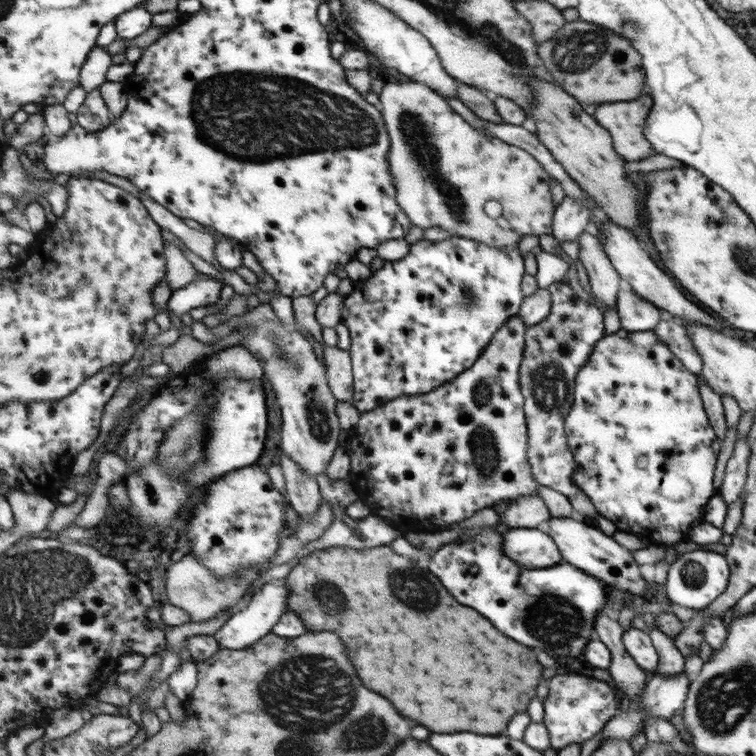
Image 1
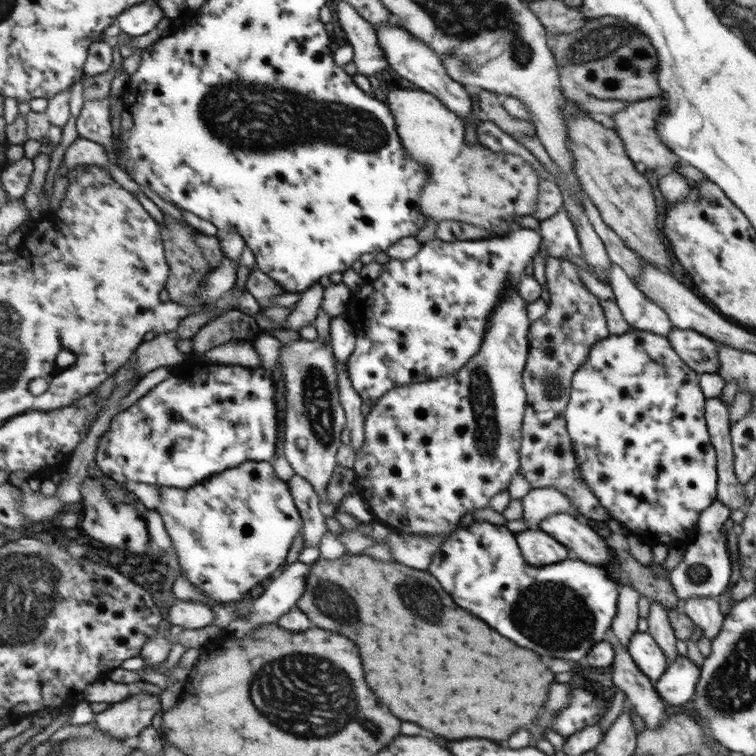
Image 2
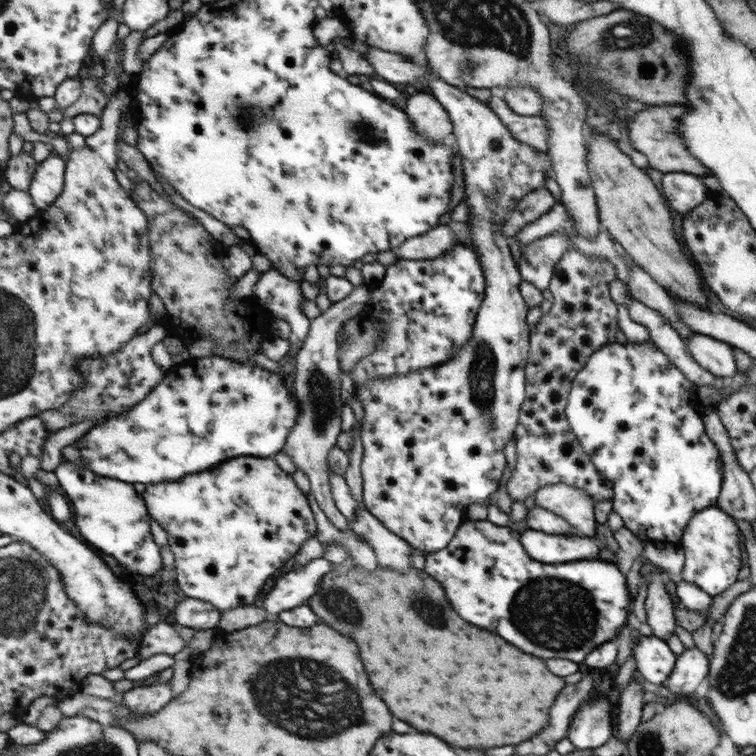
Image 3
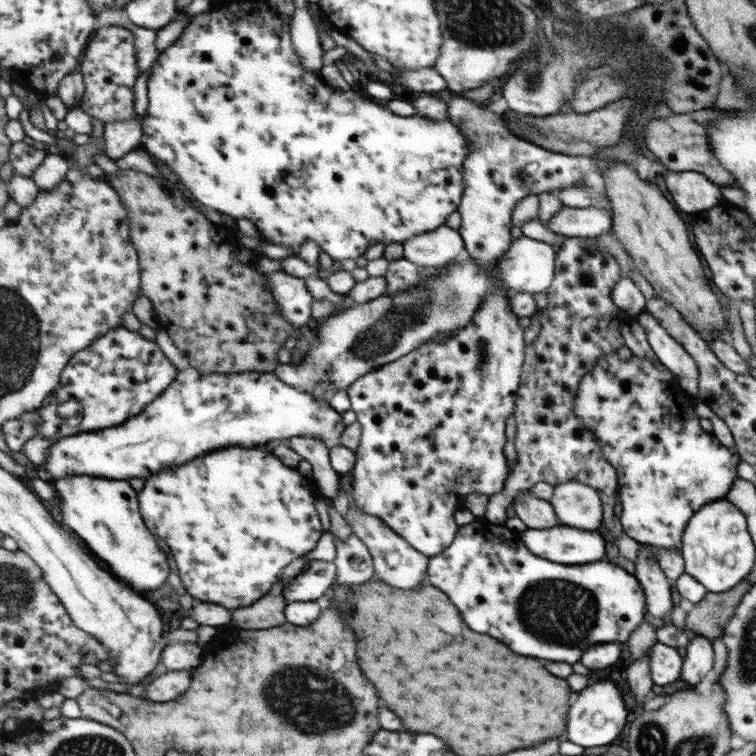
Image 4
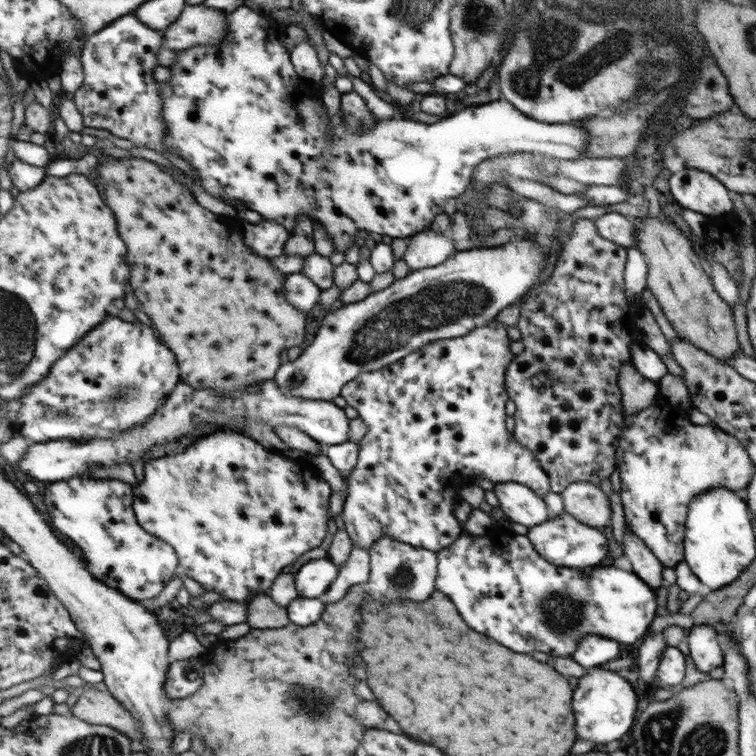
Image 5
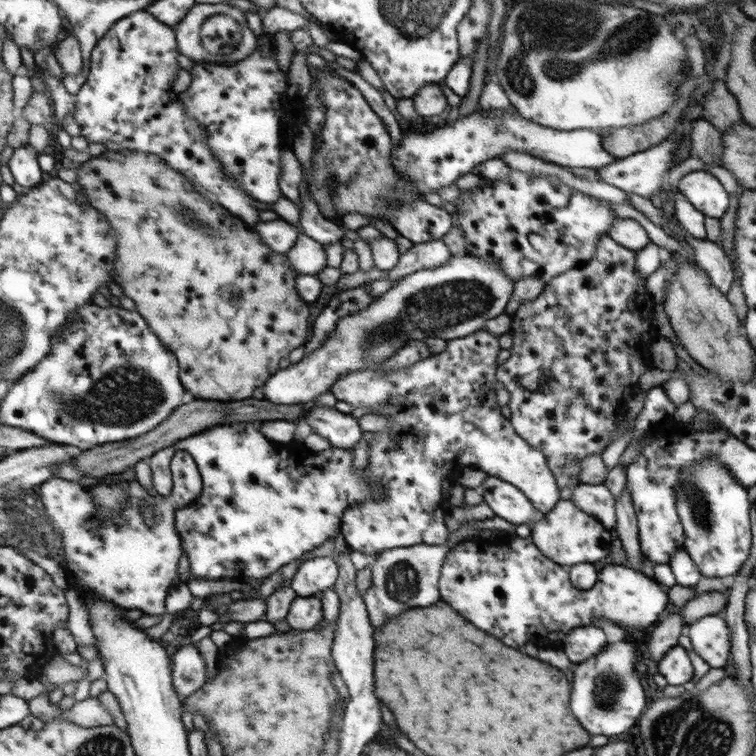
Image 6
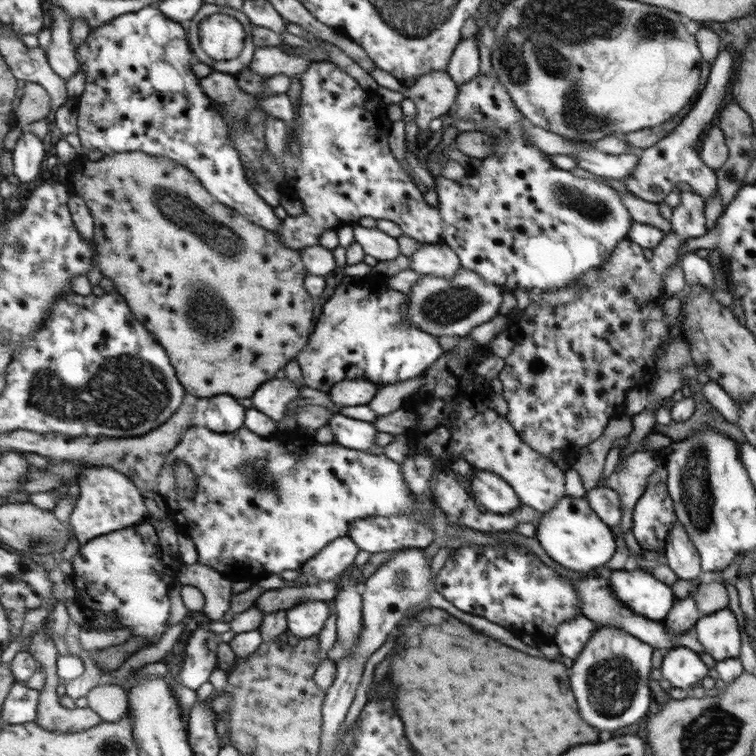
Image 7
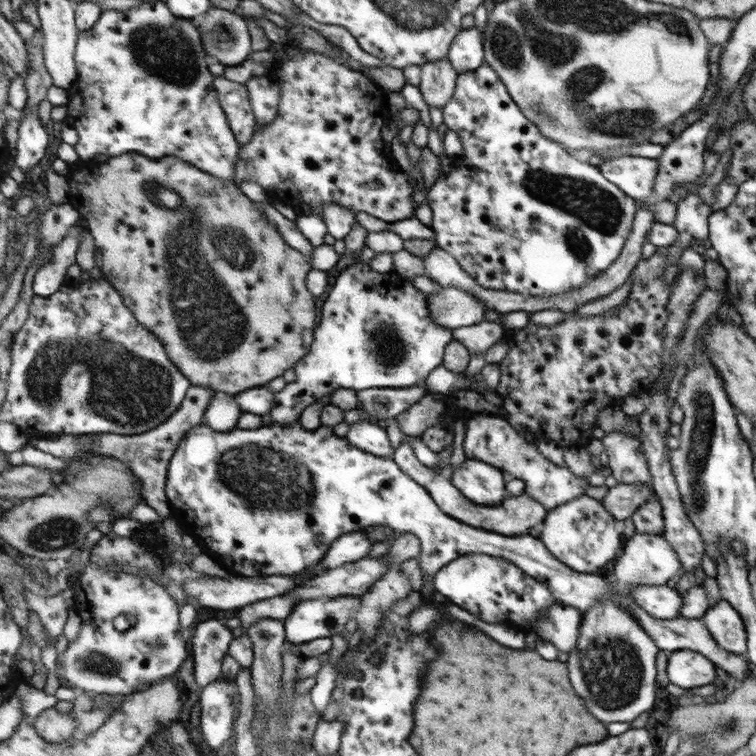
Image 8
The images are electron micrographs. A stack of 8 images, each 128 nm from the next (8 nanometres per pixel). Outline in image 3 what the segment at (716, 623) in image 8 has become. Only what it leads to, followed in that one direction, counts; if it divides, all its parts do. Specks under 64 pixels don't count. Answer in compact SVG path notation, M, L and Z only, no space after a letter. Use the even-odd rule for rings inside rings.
M696 647L687 648L677 657L676 670L671 672L665 687L673 695L685 698L695 691L708 675L709 657Z

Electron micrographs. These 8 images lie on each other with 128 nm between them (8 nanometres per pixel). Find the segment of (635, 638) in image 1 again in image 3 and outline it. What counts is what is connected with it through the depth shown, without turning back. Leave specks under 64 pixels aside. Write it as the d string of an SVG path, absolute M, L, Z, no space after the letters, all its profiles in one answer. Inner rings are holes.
M640 636L632 650L635 660L635 672L647 682L661 685L668 680L673 668L676 666L675 654L671 656L671 650L667 644L659 638L651 636Z

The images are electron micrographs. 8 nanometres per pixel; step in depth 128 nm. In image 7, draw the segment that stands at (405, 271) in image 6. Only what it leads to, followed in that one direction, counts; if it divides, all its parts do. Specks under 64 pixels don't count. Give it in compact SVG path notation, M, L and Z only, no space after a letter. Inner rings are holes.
M445 243L423 244L408 256L408 269L421 276L449 279L460 269L457 255Z

